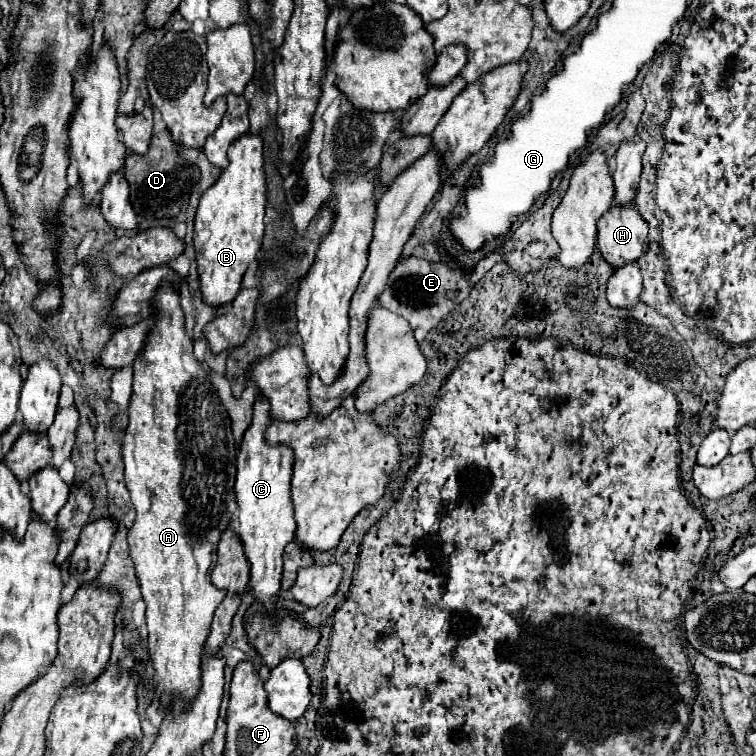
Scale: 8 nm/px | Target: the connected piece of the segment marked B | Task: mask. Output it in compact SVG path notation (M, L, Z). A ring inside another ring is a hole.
M245 134L229 148L229 166L219 180L203 192L195 214L195 260L199 274L199 290L203 302L221 308L229 304L239 288L247 266L257 258L265 234L265 170L263 170L263 140Z

